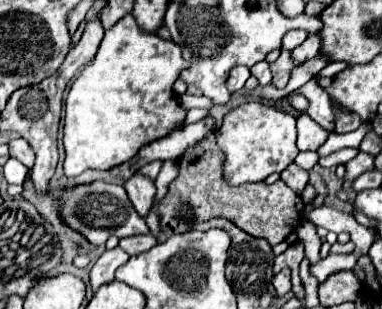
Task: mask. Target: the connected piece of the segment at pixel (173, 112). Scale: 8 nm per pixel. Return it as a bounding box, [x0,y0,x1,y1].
[65,16,189,176]

